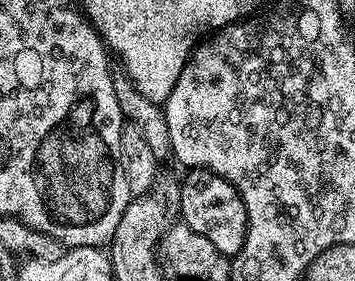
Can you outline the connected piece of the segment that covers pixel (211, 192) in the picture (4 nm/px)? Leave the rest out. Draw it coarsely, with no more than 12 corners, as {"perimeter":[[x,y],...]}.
{"perimeter":[[209,168],[185,171],[179,219],[224,256],[242,250],[240,191]]}

